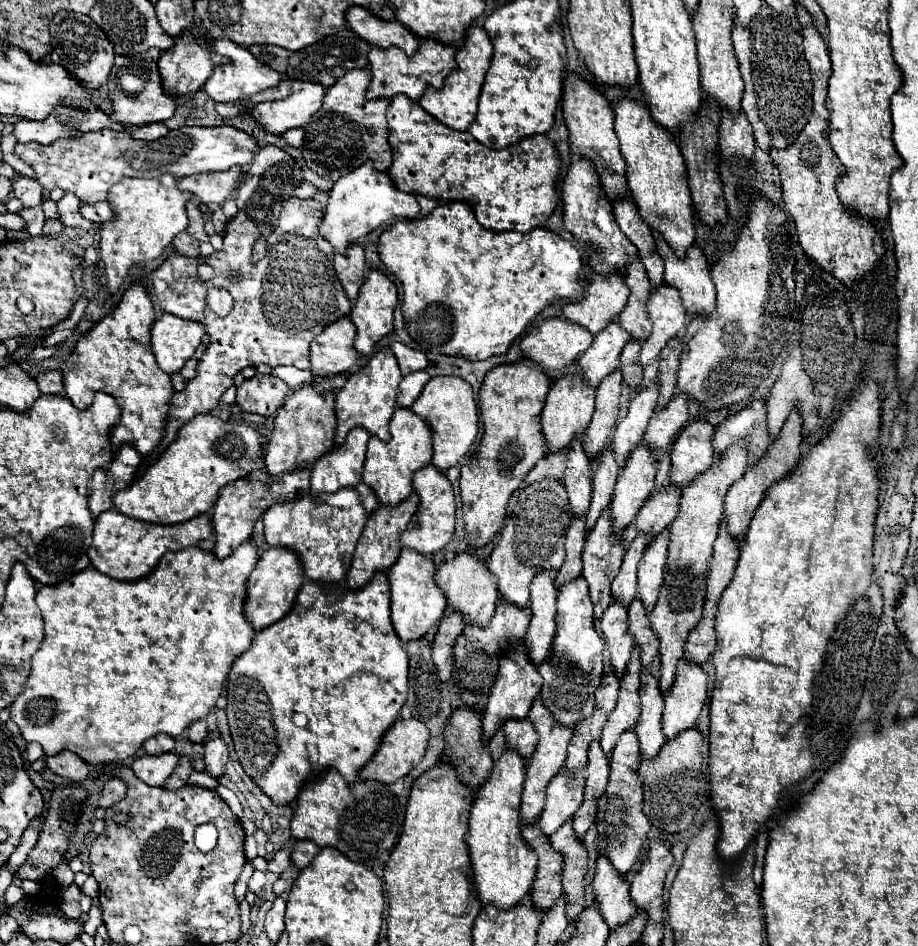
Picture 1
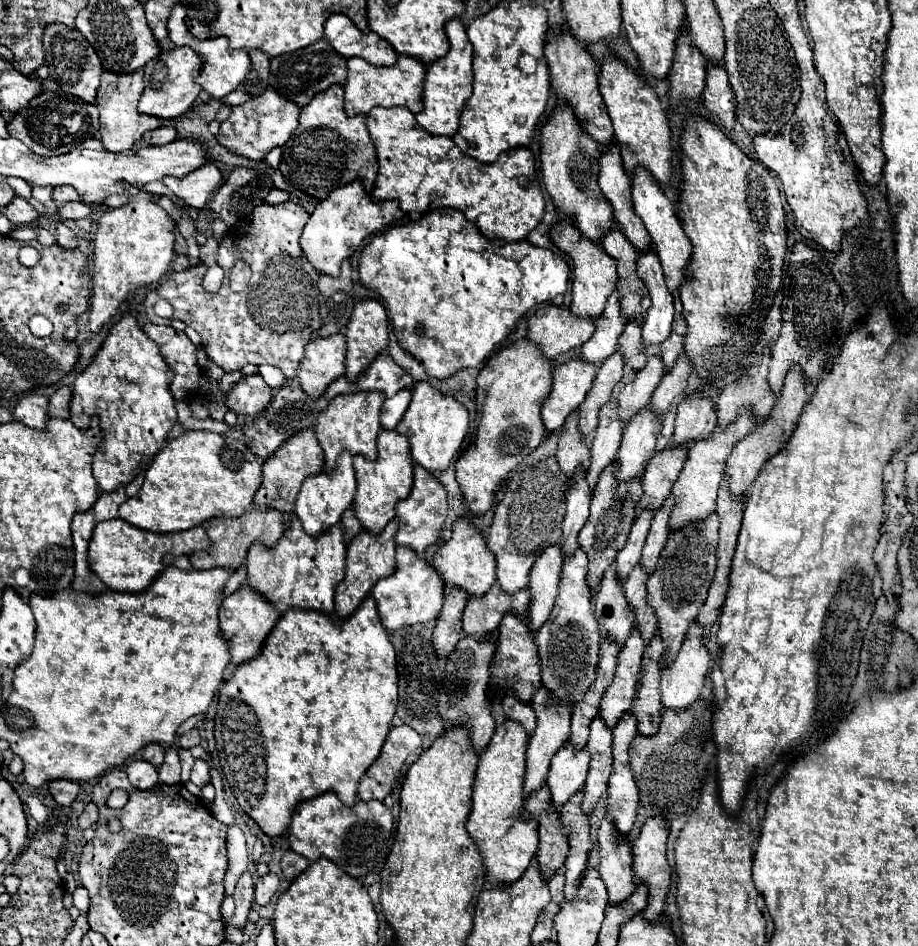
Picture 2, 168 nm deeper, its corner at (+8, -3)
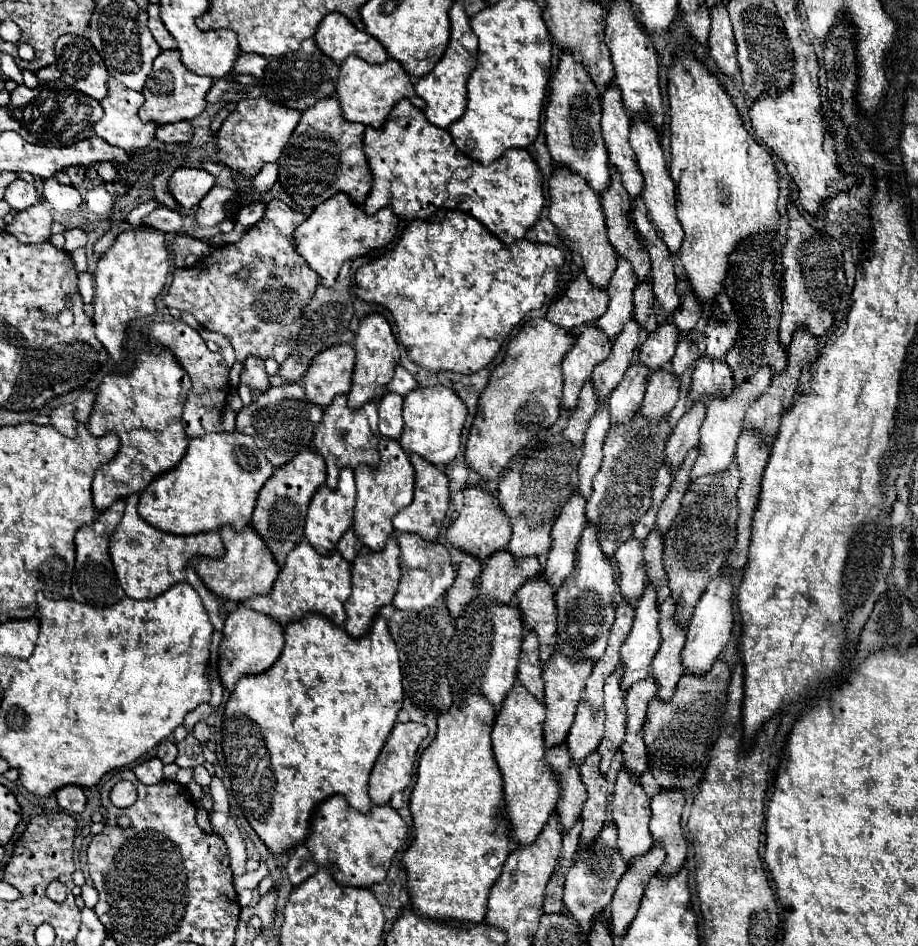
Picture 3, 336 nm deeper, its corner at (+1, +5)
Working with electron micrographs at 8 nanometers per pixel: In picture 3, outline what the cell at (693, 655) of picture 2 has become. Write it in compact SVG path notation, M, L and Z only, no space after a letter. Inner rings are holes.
M719 573L717 577L713 577L713 581L709 581L705 593L701 595L701 601L695 605L693 611L693 619L689 621L687 627L687 643L683 649L683 667L687 673L693 675L703 675L711 669L711 665L715 663L715 659L719 657L719 653L723 651L723 647L727 645L727 641L731 639L731 631L733 631L733 583L729 579L727 573Z

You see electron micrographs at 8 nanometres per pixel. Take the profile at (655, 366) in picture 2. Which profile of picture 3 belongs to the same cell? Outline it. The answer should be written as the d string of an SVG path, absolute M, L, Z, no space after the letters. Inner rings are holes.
M661 323L653 333L647 335L639 349L639 361L651 371L669 365L679 341L679 329L675 323Z

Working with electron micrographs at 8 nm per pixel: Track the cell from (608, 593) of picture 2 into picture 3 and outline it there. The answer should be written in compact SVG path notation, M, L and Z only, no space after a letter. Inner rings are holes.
M629 537L617 551L615 561L619 567L619 587L621 595L629 599L633 605L645 591L645 559L643 559L643 545L635 537Z

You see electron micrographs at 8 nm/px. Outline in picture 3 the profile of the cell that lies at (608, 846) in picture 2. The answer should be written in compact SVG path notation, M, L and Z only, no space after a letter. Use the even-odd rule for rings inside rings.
M625 769L619 771L617 781L615 781L615 791L613 791L613 821L619 829L619 849L621 855L631 861L633 857L639 857L647 853L653 845L653 837L649 833L649 819L651 819L651 809L649 809L649 797L645 795L639 775L629 773Z

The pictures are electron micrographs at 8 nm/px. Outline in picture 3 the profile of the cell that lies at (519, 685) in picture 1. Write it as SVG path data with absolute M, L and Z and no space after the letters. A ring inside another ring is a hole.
M539 573L539 577L533 577L533 581L527 581L517 591L517 601L523 613L523 623L539 635L539 651L543 655L543 665L545 665L557 645L555 591L551 585L547 585L543 573Z

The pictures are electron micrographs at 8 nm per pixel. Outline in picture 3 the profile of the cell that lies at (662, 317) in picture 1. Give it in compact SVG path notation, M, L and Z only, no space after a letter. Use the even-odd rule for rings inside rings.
M637 197L633 201L631 217L633 217L633 223L635 223L639 235L645 241L645 247L647 247L649 255L651 255L651 283L653 283L657 303L665 311L671 313L679 305L679 295L675 293L677 279L675 279L675 273L673 273L673 259L671 259L671 253L669 253L667 245L661 241L655 227L647 219L647 209L645 209L645 203L643 203L643 197Z

